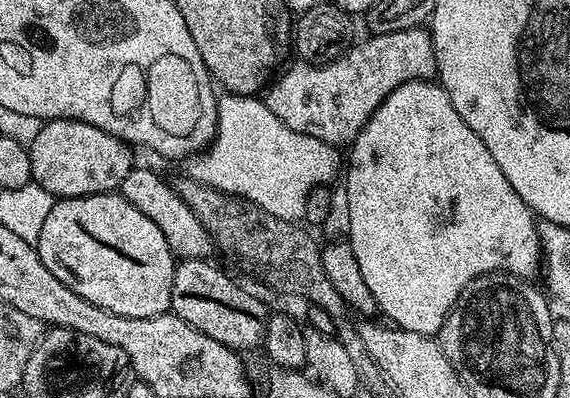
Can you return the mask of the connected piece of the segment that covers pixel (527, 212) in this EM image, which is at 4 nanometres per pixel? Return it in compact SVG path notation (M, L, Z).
M436 81L408 82L395 88L395 92L388 94L379 104L379 108L375 108L375 112L351 144L349 152L347 169L344 171L345 182L343 182L343 189L347 192L347 200L351 208L351 232L347 241L355 252L355 260L359 260L359 269L363 271L363 281L367 283L367 288L371 288L371 296L375 296L378 311L382 315L385 313L384 317L394 327L430 336L440 335L441 325L445 323L449 309L456 304L457 297L465 291L465 286L472 278L484 279L486 275L500 273L513 274L516 278L526 280L533 280L536 274L538 277L543 266L543 247L537 231L538 219L533 211L522 203L519 192L515 192L511 184L507 184L507 176L503 176L499 164L495 164L495 156L487 152L487 144L483 144L483 140L479 140L479 136L471 132L463 116L455 112L447 92Z

